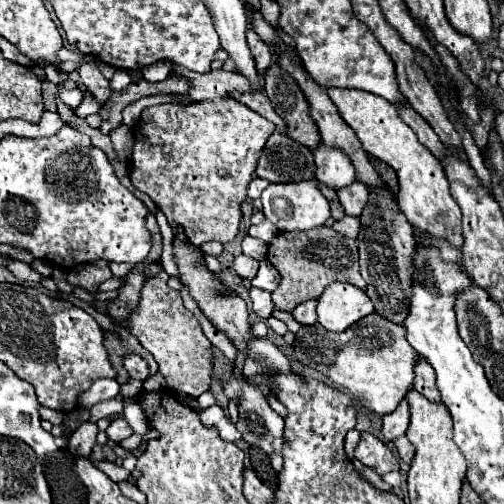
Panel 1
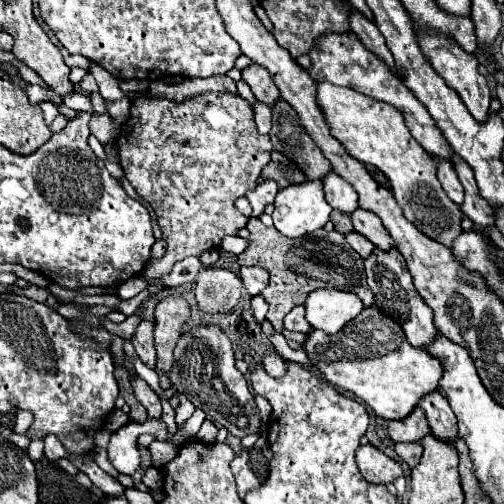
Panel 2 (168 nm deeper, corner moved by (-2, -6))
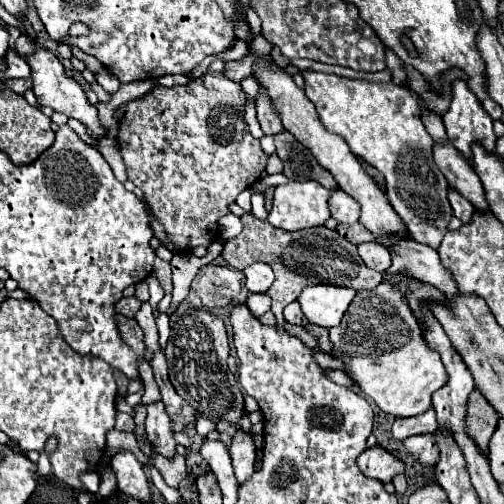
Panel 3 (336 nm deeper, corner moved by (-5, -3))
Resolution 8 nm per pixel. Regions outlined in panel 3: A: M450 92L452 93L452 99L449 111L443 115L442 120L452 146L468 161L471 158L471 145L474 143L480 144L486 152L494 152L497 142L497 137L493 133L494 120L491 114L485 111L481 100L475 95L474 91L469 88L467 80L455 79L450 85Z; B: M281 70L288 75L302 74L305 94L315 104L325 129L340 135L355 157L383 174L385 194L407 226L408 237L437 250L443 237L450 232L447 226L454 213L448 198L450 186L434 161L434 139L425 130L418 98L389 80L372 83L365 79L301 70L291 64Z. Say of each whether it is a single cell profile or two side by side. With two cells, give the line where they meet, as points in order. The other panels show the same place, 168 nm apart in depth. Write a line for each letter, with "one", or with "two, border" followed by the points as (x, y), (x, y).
A: one
B: one

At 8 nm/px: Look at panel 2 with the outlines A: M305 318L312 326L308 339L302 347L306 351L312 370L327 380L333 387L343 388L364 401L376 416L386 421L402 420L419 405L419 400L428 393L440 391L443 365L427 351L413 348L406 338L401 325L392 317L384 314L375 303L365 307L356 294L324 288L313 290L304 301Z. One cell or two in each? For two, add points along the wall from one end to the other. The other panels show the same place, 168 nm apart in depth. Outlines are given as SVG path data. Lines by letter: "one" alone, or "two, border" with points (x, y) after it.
A: two, border (365, 307), (336, 333), (329, 334), (321, 329), (312, 329)

